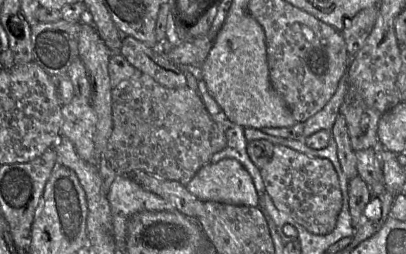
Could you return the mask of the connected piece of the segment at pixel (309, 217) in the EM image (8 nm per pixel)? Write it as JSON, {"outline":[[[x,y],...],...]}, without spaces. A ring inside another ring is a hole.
{"outline":[[[274,145],[270,161],[260,170],[266,189],[276,208],[316,235],[331,233],[343,204],[341,185],[332,163],[309,157],[292,148]]]}

